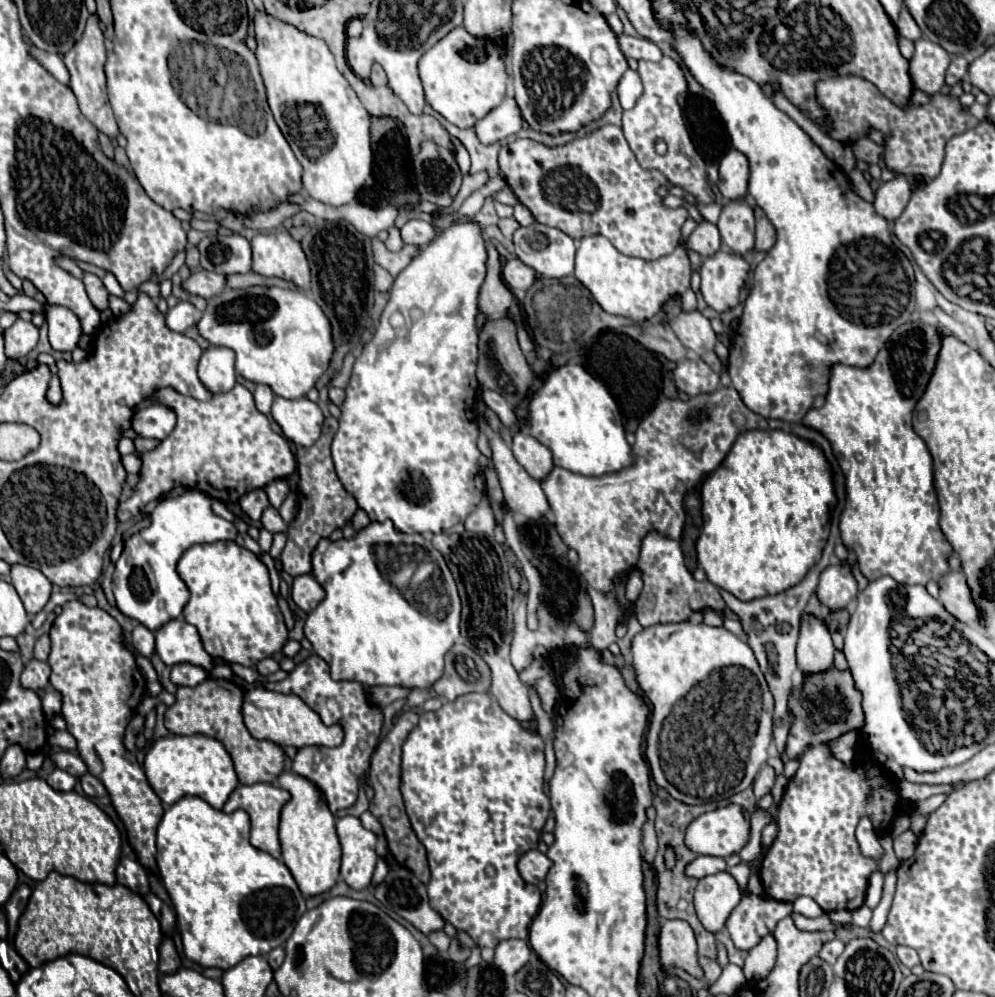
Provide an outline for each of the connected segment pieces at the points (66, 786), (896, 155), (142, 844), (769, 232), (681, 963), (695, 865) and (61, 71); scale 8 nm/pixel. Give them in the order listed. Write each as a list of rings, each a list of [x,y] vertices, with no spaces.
[[[54,768],[54,772],[46,778],[46,782],[48,782],[52,788],[60,790],[60,792],[70,792],[70,790],[74,788],[74,784],[76,784],[76,778],[70,776],[68,772],[60,770],[60,768]]]
[[[848,74],[836,76],[830,80],[816,82],[816,102],[826,112],[830,128],[826,134],[842,144],[854,144],[860,138],[866,138],[870,130],[878,130],[884,136],[884,162],[886,168],[902,174],[910,180],[924,176],[934,178],[940,172],[944,160],[946,142],[952,136],[958,136],[978,124],[970,110],[962,108],[960,100],[950,94],[932,94],[932,100],[922,106],[914,106],[910,100],[906,104],[894,104],[888,100],[872,82]]]
[[[80,600],[66,602],[62,608],[62,614],[54,620],[50,630],[50,684],[64,696],[62,716],[68,724],[68,732],[76,738],[78,754],[88,766],[88,772],[104,784],[126,828],[132,850],[144,868],[158,874],[156,828],[164,816],[164,804],[150,788],[136,756],[122,744],[124,728],[142,700],[146,680],[136,668],[134,656],[124,648],[120,624],[108,612],[102,608],[88,608]]]
[[[752,202],[754,206],[754,214],[756,214],[756,250],[768,252],[772,248],[772,244],[776,242],[776,230],[772,226],[772,222],[768,220],[768,216]]]
[[[662,920],[658,934],[660,962],[672,968],[684,968],[692,976],[700,978],[704,972],[698,966],[696,938],[688,922],[684,920]]]
[[[698,856],[692,864],[688,864],[688,876],[696,876],[698,880],[724,870],[728,870],[724,858],[714,858],[714,856]]]
[[[32,46],[32,54],[44,64],[44,68],[46,68],[58,82],[62,82],[62,84],[68,86],[68,82],[70,82],[70,74],[68,74],[66,64],[64,64],[64,60],[62,60],[60,56],[56,56],[56,54],[48,54],[48,52],[40,52],[36,46]]]

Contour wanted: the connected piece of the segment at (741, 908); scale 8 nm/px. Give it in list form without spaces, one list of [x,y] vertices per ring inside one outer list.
[[[744,894],[740,904],[732,910],[728,918],[728,932],[738,950],[752,950],[764,936],[772,934],[776,924],[792,914],[790,902],[780,902],[772,898],[758,898],[754,894]]]

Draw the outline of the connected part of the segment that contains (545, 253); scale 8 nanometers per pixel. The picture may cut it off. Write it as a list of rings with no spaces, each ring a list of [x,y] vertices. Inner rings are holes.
[[[538,222],[514,232],[516,256],[546,278],[564,278],[574,272],[576,244],[558,228]]]

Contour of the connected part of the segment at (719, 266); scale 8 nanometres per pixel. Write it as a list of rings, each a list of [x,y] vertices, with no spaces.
[[[718,250],[714,256],[704,258],[700,268],[700,292],[710,308],[726,312],[738,304],[750,266],[744,256]]]

